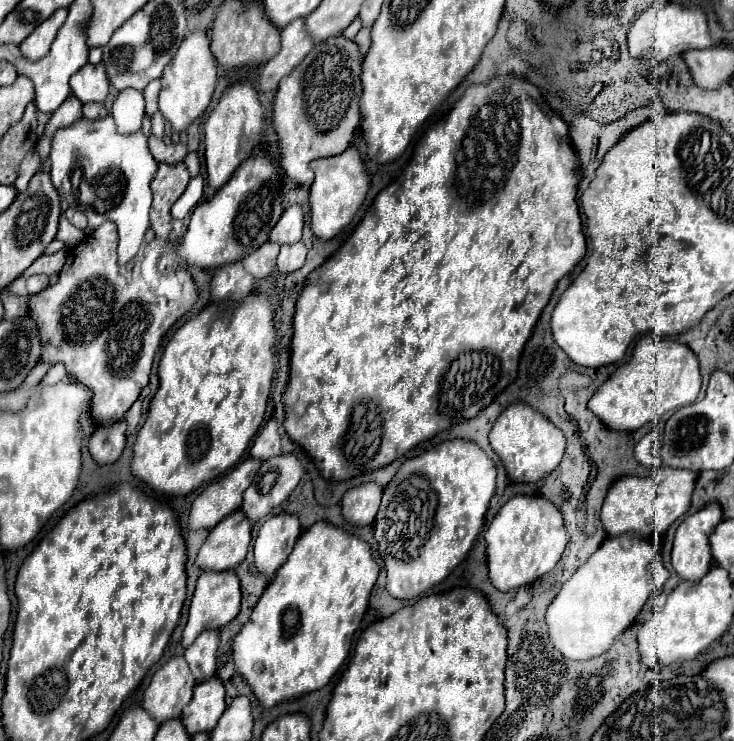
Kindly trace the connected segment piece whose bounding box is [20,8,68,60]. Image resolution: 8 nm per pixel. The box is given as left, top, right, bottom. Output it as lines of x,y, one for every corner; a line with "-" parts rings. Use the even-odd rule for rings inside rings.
60,8
46,22
36,26
36,30
20,44
22,56
28,58
28,60
40,60
50,50
50,46
52,46
52,42
56,38
56,32
64,24
66,16
68,16
68,10

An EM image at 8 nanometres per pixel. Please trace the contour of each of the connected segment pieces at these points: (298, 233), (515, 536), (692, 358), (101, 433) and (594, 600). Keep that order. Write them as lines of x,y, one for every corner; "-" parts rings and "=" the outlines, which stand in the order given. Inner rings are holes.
292,204
284,210
282,218
270,232
270,240
278,244
294,244
302,238
304,228
304,210
300,204
=
514,496
510,498
492,520
486,532
486,556
490,582
506,592
520,586
528,586
546,572
550,572
560,560
568,542
564,518
560,510
544,496
=
644,336
636,342
630,362
620,366
590,398
588,408
610,430
638,430
668,410
692,404
700,392
700,370
696,354
674,340
=
126,420
114,424
102,424
90,438
90,454
98,464
116,462
124,450
126,442
=
638,534
606,538
548,606
546,624
554,648
568,660
590,660
608,652
616,636
634,624
650,596
648,564
652,560
654,548

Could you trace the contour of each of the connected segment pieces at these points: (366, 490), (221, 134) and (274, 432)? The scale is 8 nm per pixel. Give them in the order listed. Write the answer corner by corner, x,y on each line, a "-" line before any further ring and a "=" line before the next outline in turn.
366,482
350,488
342,496
342,516
350,524
372,524
380,506
382,486
376,482
=
236,82
224,90
218,106
212,110
204,126
208,184
214,190
218,190
222,184
230,180
236,166
240,166
246,160
246,156
252,152
252,148
258,144
262,132
262,116
264,110
260,106
258,92
250,82
=
272,416
264,424
264,428
260,428
260,432
256,434
252,448
250,448
250,456
260,458
260,460
268,460
278,454
280,454
280,434
278,434
278,422

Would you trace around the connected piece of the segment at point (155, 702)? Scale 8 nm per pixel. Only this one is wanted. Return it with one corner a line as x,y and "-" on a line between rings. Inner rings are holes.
182,656
170,658
150,680
144,690
142,708
162,724
170,718
178,718
182,708
192,698
192,688
196,680

